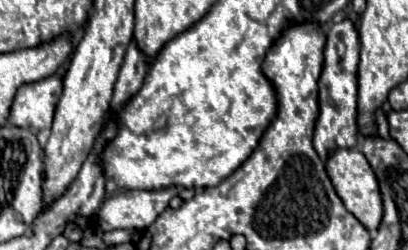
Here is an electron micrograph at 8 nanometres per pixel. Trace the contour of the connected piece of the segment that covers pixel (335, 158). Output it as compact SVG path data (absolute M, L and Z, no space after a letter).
M333 149L325 161L325 169L345 209L353 213L369 231L377 231L377 225L381 223L383 205L377 179L373 177L371 165L365 161L365 155L359 149Z

